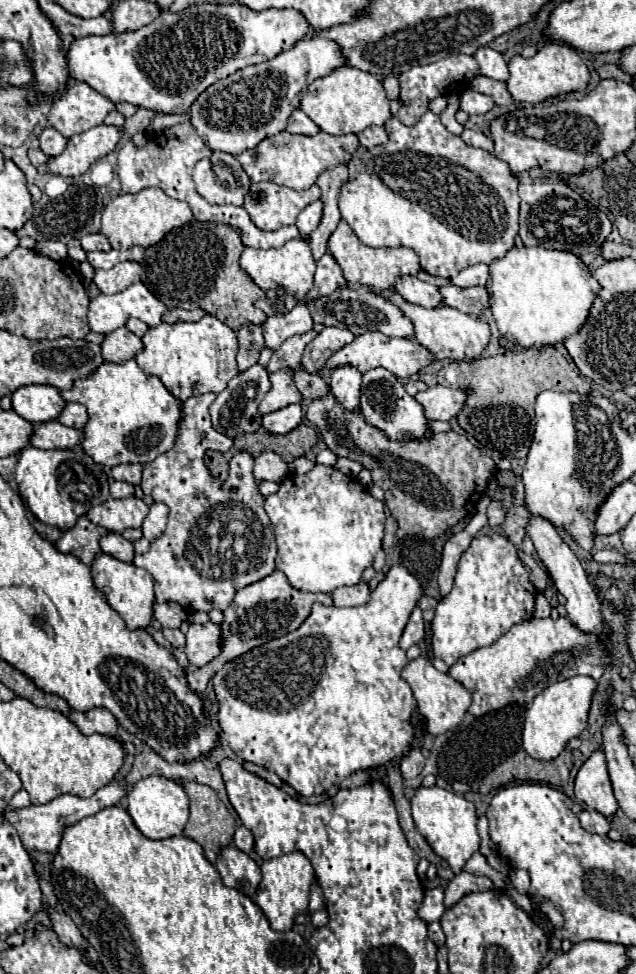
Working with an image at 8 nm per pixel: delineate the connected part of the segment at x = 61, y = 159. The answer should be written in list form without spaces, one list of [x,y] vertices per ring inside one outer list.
[[[100,124],[88,132],[68,138],[66,150],[60,156],[50,158],[42,168],[46,174],[58,174],[64,178],[82,176],[90,164],[116,150],[118,140],[120,128]]]

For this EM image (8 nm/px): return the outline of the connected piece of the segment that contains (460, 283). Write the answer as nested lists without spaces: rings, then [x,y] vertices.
[[[476,264],[472,268],[464,268],[450,282],[458,288],[472,288],[472,286],[484,286],[486,280],[488,280],[488,266],[486,264]]]

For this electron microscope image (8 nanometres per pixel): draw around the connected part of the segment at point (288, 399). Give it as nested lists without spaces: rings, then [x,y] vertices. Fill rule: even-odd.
[[[290,370],[272,372],[268,378],[270,378],[272,388],[270,388],[270,392],[264,396],[264,400],[260,404],[260,414],[266,414],[266,412],[272,412],[272,410],[290,406],[290,404],[298,404],[302,400],[302,394],[294,386]]]

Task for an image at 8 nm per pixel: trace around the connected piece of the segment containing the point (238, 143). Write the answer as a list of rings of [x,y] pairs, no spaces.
[[[304,36],[290,50],[280,52],[274,60],[246,66],[232,76],[206,88],[190,108],[192,126],[204,138],[210,150],[222,150],[232,156],[258,146],[264,138],[286,130],[290,114],[300,106],[310,82],[326,76],[330,70],[344,66],[336,42]]]

